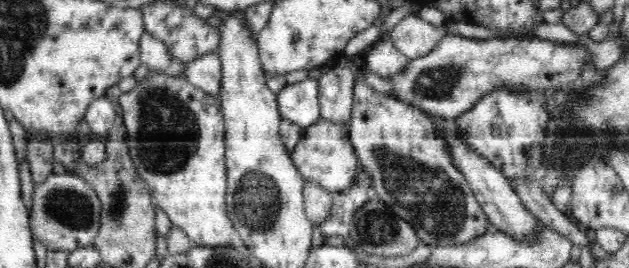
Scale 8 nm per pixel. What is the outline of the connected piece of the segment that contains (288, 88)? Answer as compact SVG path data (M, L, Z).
M313 76L286 84L278 92L276 101L283 118L302 129L310 128L321 118L318 81Z

